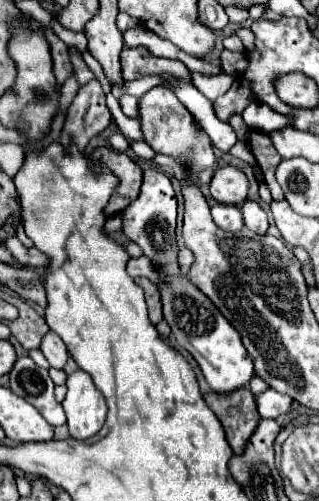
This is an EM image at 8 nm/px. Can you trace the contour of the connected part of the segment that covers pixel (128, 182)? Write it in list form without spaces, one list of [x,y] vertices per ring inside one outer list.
[[[96,147],[92,151],[92,157],[102,159],[112,169],[112,173],[120,179],[120,187],[112,193],[106,205],[108,215],[124,211],[140,193],[140,185],[142,185],[140,165],[128,153],[114,151],[112,147]]]

